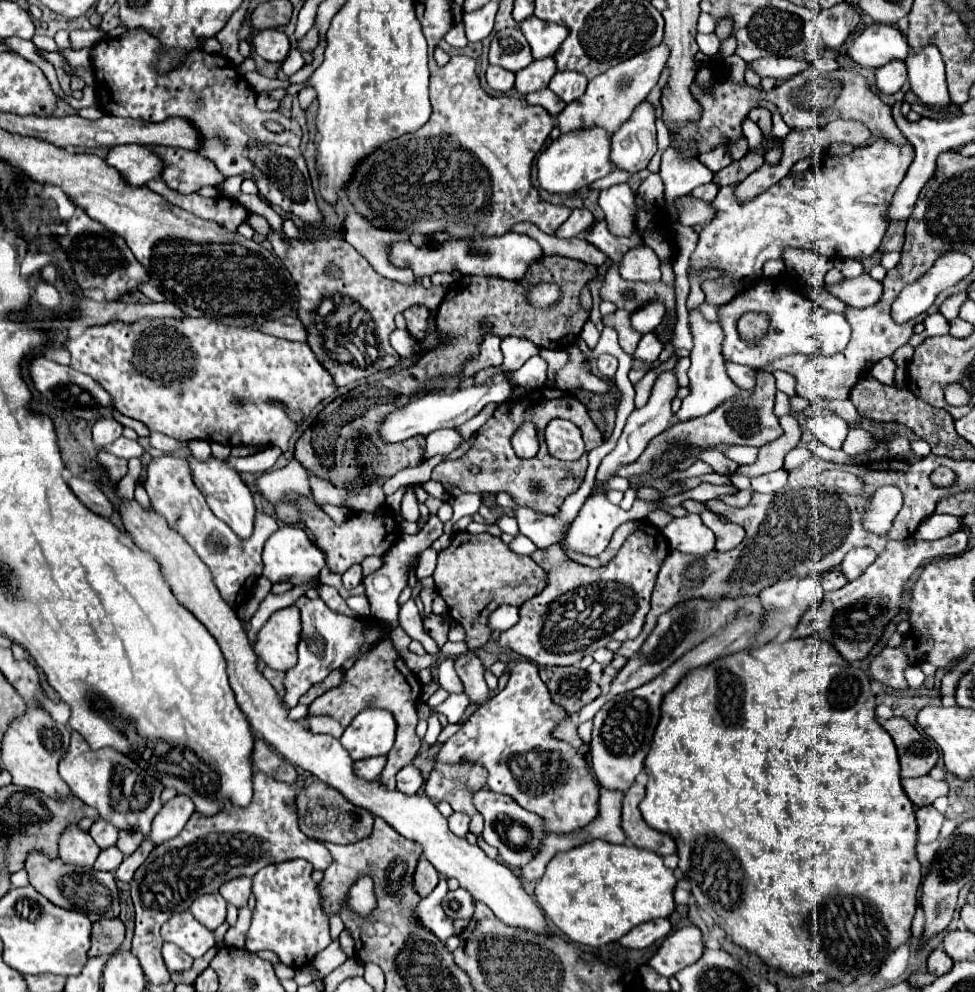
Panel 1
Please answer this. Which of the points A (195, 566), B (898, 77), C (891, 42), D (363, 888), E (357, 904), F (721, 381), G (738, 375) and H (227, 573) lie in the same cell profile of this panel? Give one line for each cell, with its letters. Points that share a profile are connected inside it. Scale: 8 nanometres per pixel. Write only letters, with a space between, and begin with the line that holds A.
A
B
C
D E
F
G
H

